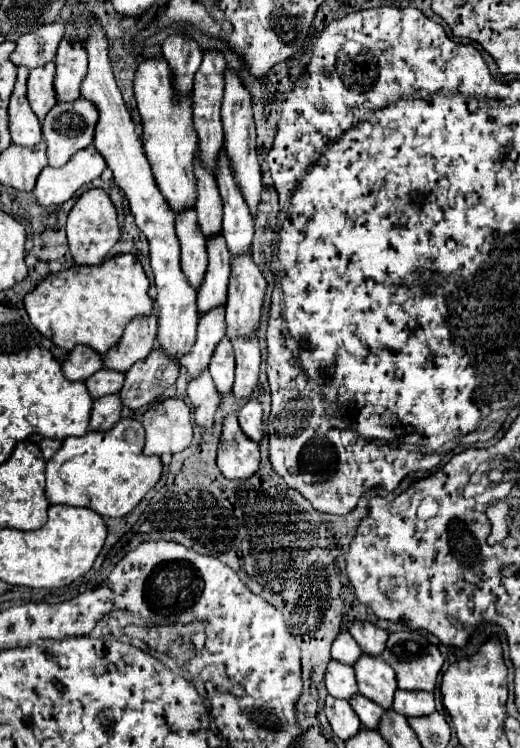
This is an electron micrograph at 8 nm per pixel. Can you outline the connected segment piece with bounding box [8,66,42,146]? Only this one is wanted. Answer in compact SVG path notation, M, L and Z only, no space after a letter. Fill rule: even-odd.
M20 66L18 76L16 76L16 86L10 96L10 134L12 142L20 146L36 146L42 140L42 126L36 114L32 112L28 98L26 98L26 78L28 78L28 68Z

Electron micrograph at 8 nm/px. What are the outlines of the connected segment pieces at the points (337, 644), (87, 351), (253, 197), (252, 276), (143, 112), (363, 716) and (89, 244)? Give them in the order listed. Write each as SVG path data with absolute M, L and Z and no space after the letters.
M342 632L332 644L332 658L342 664L350 664L350 666L356 664L360 654L362 654L362 650L356 644L356 640L350 636L350 632Z
M76 346L62 362L62 372L68 380L86 380L102 368L102 356L88 346Z
M226 70L226 90L222 100L222 124L224 124L224 148L230 162L230 170L234 174L234 180L250 208L252 218L256 216L258 204L260 204L260 192L262 192L262 178L260 178L260 166L256 160L256 132L254 132L254 120L252 120L252 102L250 92L240 84L240 80L232 74L232 70Z
M240 256L232 262L226 304L226 336L244 338L258 332L262 320L266 280L252 256Z
M144 60L138 66L134 78L134 94L138 112L142 116L142 138L144 150L150 160L156 184L164 194L174 214L192 210L196 206L196 176L194 176L194 154L196 154L196 132L192 128L192 100L174 100L172 72L168 72L166 60Z
M362 694L352 696L352 698L350 698L350 706L354 708L354 712L358 714L360 722L362 722L366 728L378 730L380 720L382 720L382 716L384 716L384 708L380 708L376 702L364 698Z
M90 188L76 200L74 208L68 214L66 236L68 236L70 254L78 266L94 266L104 262L108 250L120 238L120 226L118 226L116 208L112 208L112 200L102 188Z

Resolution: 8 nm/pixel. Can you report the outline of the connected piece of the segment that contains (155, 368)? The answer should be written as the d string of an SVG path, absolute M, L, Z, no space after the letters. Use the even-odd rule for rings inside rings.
M154 348L148 358L136 362L128 372L122 390L118 392L124 406L140 410L154 400L160 400L178 376L176 360L168 358L162 350Z

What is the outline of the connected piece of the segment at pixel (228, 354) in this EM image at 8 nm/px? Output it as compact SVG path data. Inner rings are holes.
M222 338L216 346L216 352L212 356L210 368L208 368L216 388L220 394L228 394L234 384L234 352L228 338Z

